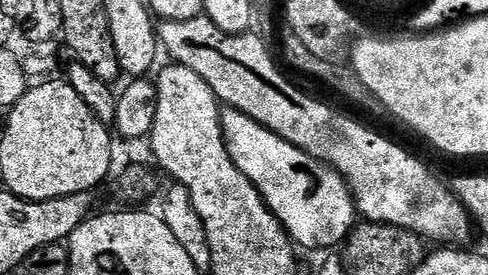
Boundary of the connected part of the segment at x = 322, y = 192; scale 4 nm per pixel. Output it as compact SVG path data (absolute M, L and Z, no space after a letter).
M224 109L222 116L223 138L233 164L259 189L259 195L287 229L296 247L304 246L307 250L338 247L357 225L355 201L346 180L332 166L289 144L240 110Z

